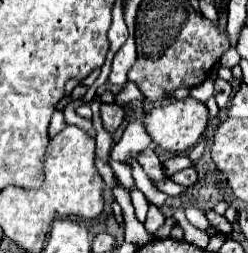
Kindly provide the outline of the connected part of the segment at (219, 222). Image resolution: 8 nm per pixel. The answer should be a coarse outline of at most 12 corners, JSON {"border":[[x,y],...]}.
{"border":[[213,210],[205,211],[210,224],[231,235],[231,223]]}

